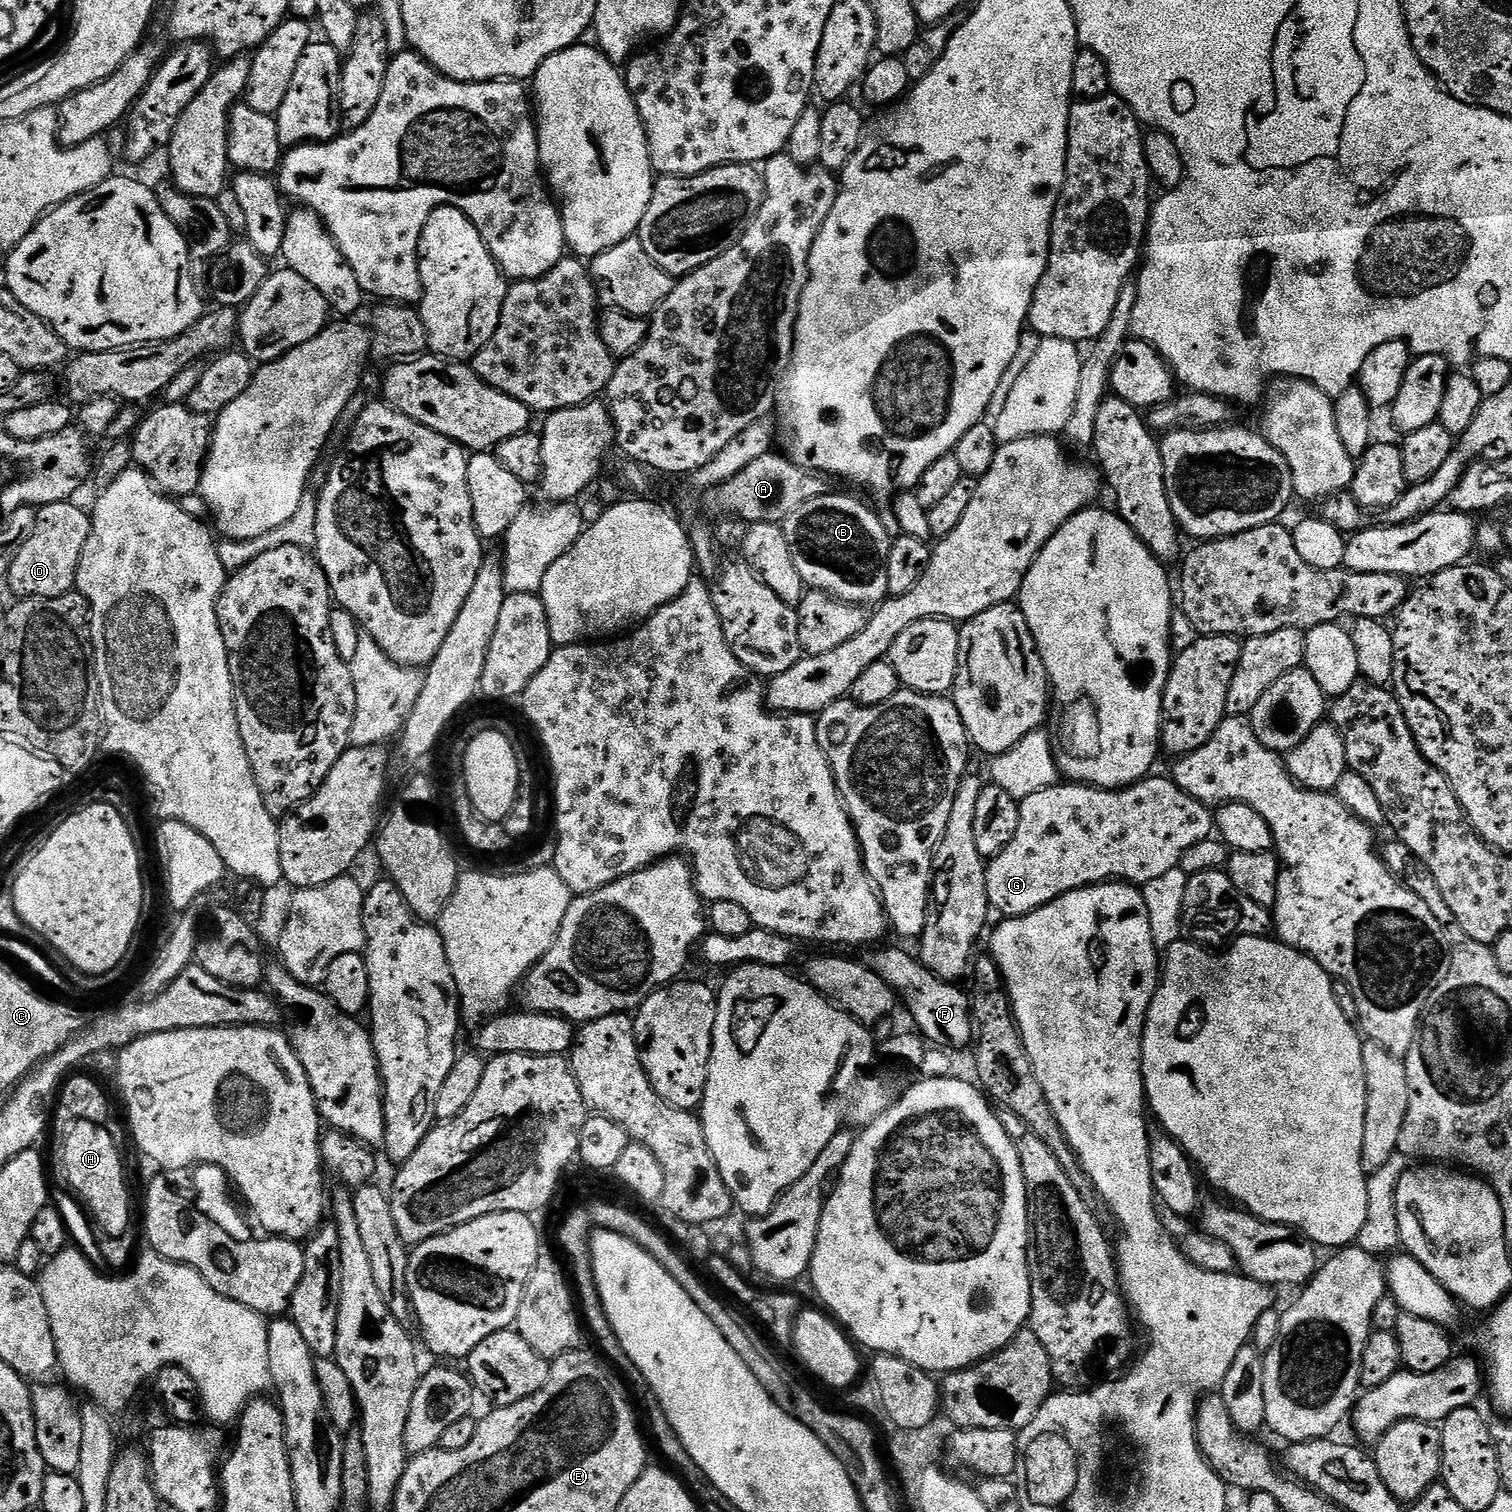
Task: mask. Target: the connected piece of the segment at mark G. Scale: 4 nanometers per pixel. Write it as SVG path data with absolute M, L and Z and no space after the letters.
M1149 775L1147 778L1139 780L1136 784L1131 784L1128 788L1119 790L1109 790L1107 788L1094 788L1090 784L1077 784L1075 782L1057 782L1049 788L1038 790L1034 794L1030 794L1026 799L1020 801L1020 817L1018 818L1018 830L1014 834L1014 838L1010 842L1010 846L1006 846L1006 850L1002 850L1002 854L991 857L987 861L984 873L986 874L986 894L988 895L988 903L993 909L996 908L1004 918L1014 916L1025 916L1034 910L1038 910L1042 906L1046 906L1050 902L1057 900L1062 894L1073 892L1079 888L1088 888L1092 884L1106 884L1112 881L1127 882L1137 886L1143 886L1154 882L1154 878L1166 874L1166 870L1174 870L1180 867L1180 859L1182 854L1186 854L1186 850L1190 850L1190 846L1194 846L1197 842L1209 839L1214 832L1214 812L1208 805L1198 802L1190 794L1186 794L1175 780L1167 775L1156 776Z

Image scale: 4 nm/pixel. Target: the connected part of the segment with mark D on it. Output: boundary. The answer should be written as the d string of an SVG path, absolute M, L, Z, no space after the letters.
M59 500L43 505L36 513L34 534L30 534L26 546L18 550L14 566L10 566L6 584L12 587L13 597L58 598L73 591L82 550L90 538L91 529L91 515L87 511L83 512L76 502Z

